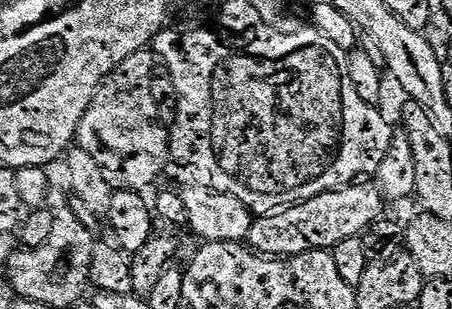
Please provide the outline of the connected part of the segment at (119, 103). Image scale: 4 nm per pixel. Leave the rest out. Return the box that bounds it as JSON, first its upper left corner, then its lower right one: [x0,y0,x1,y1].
[76,49,170,190]

